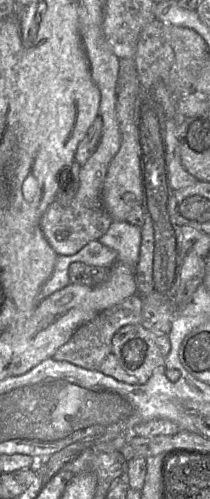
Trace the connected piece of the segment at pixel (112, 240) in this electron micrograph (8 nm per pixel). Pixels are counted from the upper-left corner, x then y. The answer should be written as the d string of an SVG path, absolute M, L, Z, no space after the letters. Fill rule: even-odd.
M113 221L99 241L117 253L116 262L135 269L140 257L141 228L127 221Z

